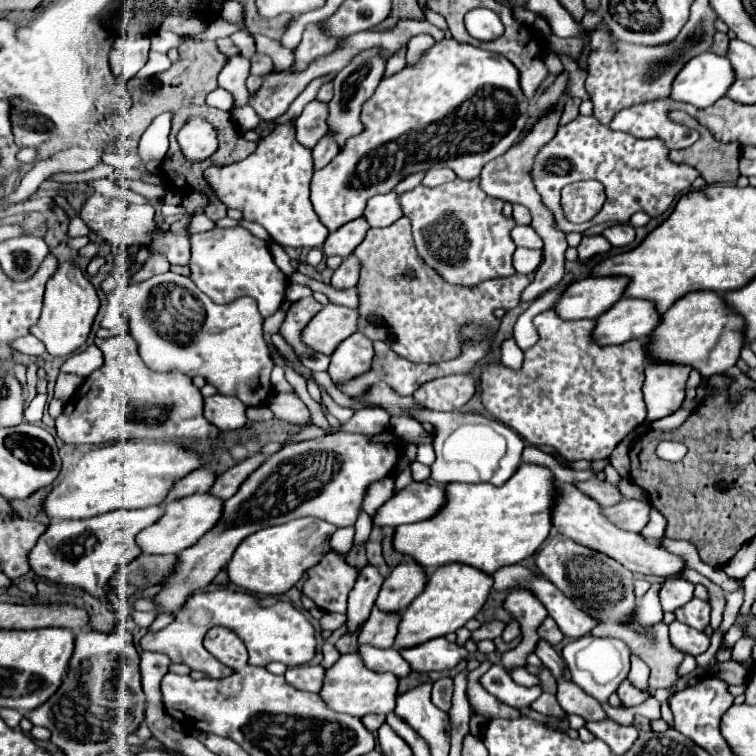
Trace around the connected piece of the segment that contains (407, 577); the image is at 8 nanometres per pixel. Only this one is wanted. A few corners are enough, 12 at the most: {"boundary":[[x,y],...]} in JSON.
{"boundary":[[416,561],[398,563],[376,605],[404,611],[424,591],[428,573]]}

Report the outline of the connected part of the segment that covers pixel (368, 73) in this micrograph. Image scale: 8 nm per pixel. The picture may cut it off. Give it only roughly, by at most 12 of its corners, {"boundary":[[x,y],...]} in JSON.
{"boundary":[[378,49],[334,77],[328,129],[344,149],[364,131],[360,111],[382,79]]}

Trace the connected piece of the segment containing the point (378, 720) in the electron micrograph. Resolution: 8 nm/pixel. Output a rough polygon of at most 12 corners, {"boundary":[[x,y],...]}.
{"boundary":[[376,713],[364,715],[362,723],[366,729],[376,733],[386,717]]}

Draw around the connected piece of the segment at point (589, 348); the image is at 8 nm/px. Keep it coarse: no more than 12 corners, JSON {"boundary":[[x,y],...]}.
{"boundary":[[536,315],[522,371],[482,365],[486,411],[568,461],[646,419],[642,341]]}

